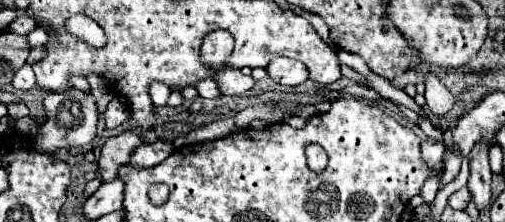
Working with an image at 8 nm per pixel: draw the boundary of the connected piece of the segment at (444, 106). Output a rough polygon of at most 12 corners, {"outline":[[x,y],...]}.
{"outline":[[427,73],[425,99],[431,113],[447,115],[455,97],[433,73]]}

